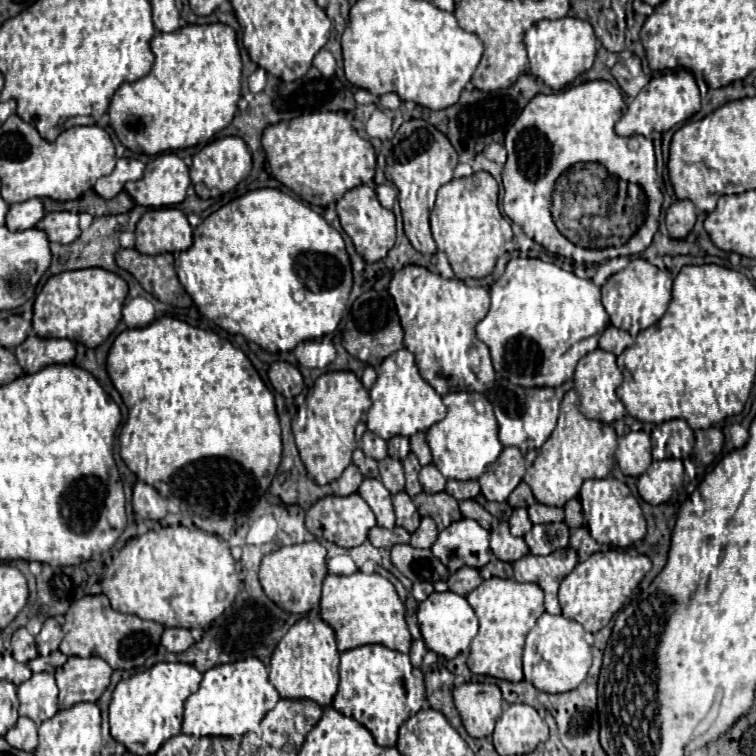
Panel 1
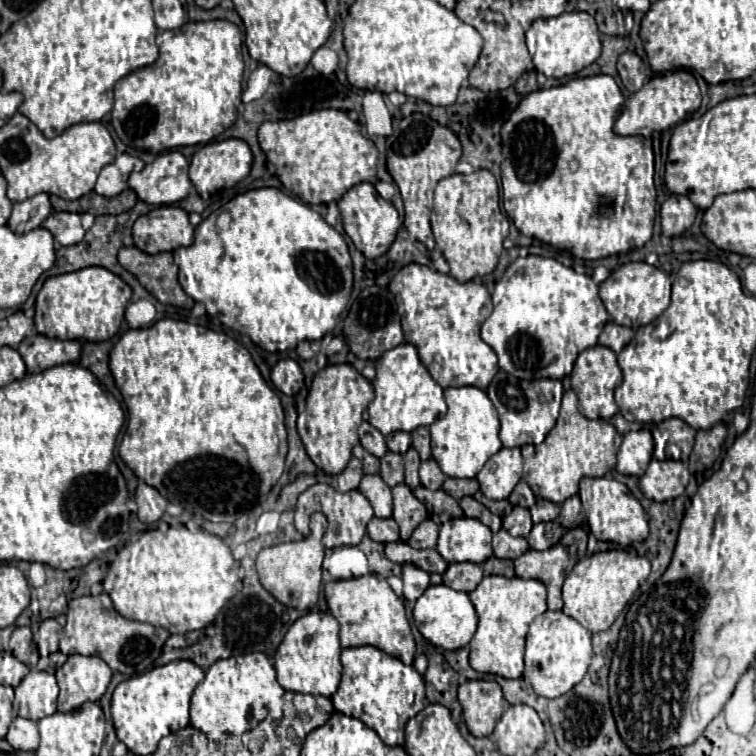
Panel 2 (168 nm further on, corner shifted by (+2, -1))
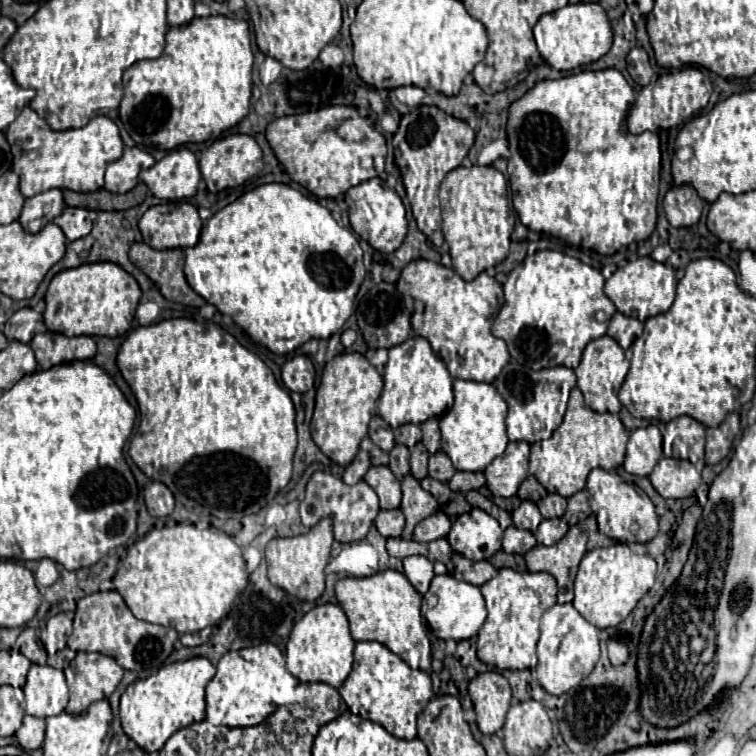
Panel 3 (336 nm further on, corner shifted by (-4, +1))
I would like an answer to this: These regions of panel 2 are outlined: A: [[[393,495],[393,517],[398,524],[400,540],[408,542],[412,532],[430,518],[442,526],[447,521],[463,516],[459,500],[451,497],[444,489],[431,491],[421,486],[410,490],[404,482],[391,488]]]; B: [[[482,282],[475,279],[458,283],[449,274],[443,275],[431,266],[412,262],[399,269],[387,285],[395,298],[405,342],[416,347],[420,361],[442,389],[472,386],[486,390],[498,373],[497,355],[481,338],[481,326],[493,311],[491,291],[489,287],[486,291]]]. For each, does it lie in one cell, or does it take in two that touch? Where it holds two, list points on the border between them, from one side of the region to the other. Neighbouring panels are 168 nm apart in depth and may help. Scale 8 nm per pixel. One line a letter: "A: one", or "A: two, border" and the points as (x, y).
A: two, border (413, 490), (412, 493), (425, 507), (428, 517)
B: one

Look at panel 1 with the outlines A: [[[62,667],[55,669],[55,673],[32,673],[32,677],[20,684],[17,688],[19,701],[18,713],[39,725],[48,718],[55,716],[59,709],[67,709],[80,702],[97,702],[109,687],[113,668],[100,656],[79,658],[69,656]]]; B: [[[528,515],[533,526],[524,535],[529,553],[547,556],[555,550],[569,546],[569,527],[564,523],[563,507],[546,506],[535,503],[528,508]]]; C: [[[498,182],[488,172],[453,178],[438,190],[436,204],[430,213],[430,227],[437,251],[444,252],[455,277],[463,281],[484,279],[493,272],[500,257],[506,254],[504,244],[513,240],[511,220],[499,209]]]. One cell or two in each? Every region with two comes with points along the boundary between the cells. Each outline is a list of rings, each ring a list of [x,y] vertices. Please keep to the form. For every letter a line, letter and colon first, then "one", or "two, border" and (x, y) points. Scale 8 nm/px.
A: two, border (54, 674), (58, 689), (56, 701), (59, 708)
B: two, border (563, 521), (535, 523), (533, 525)
C: one

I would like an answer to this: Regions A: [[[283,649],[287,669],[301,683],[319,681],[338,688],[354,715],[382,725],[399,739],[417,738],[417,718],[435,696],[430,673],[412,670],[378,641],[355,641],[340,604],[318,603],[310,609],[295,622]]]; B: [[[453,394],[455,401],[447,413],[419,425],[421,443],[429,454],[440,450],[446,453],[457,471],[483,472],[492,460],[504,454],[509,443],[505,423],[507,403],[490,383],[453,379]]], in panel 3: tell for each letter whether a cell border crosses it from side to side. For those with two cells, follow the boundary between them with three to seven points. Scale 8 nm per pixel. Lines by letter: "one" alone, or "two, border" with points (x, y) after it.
A: two, border (356, 641), (352, 654), (351, 670), (338, 688)
B: two, border (439, 418), (438, 427), (441, 449)

